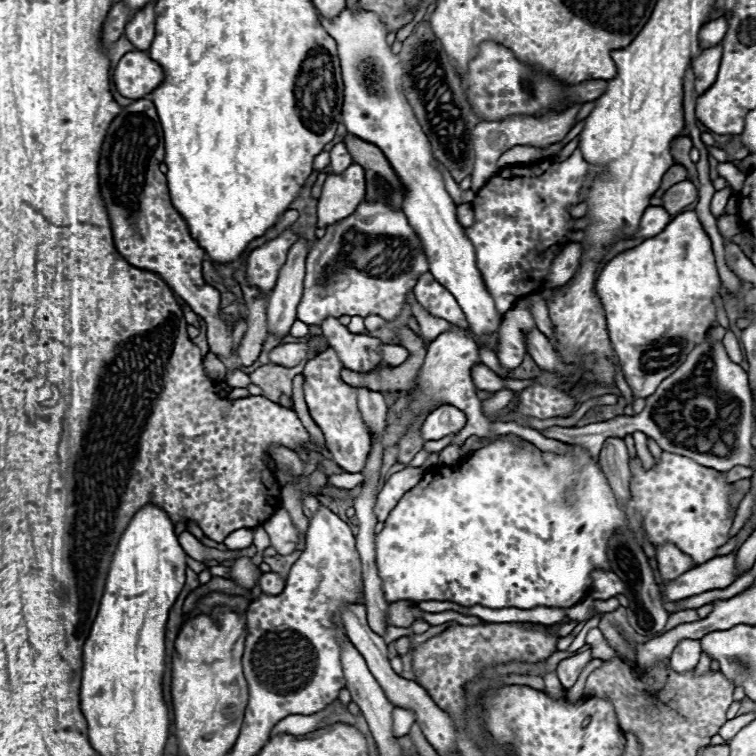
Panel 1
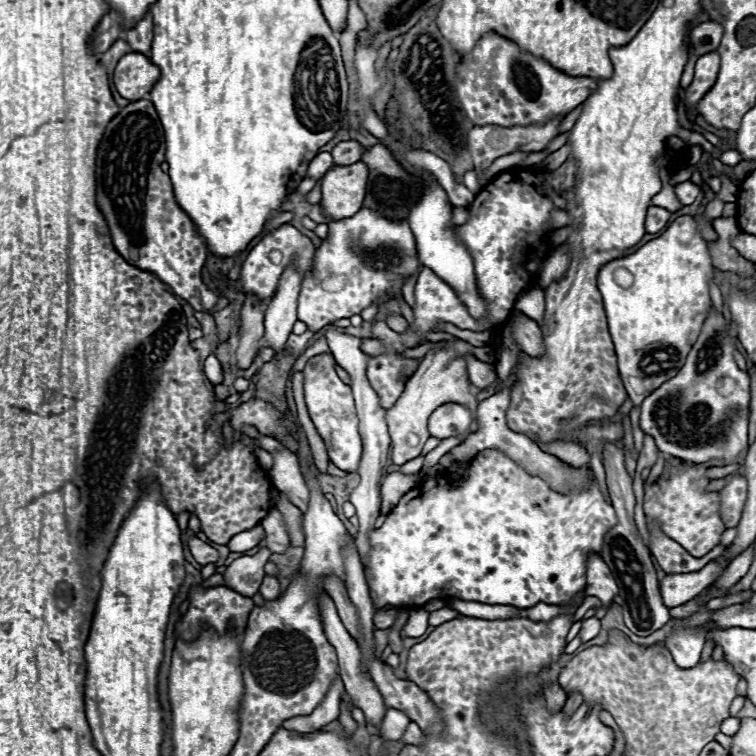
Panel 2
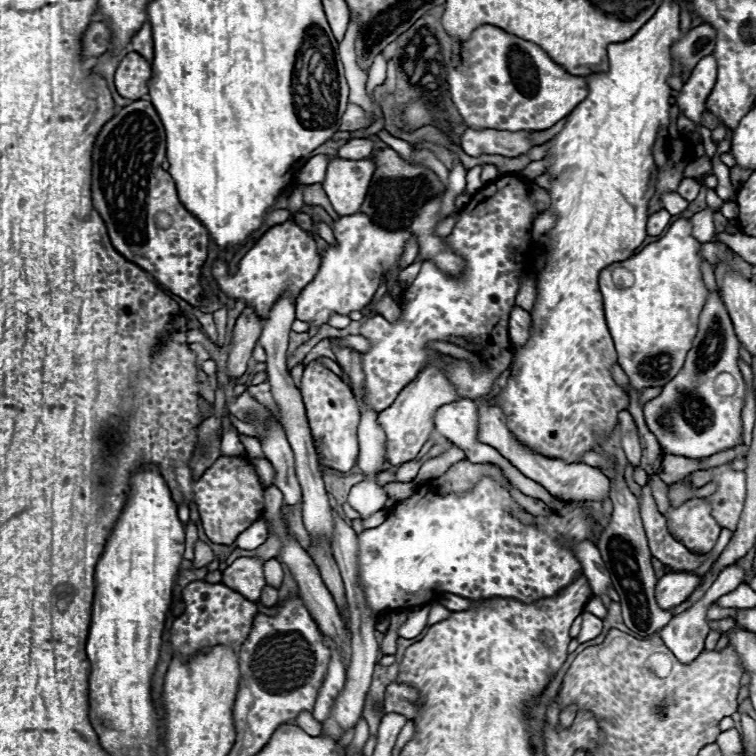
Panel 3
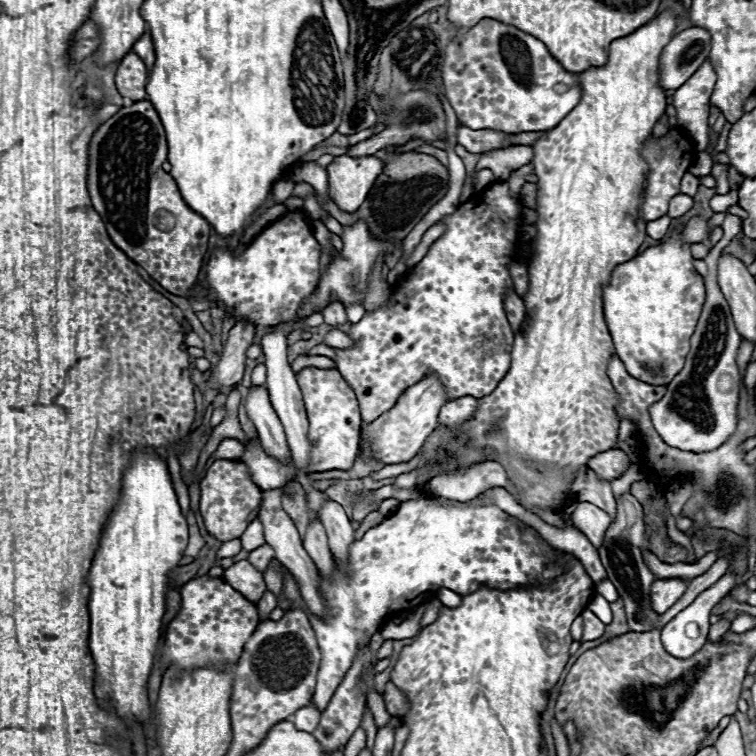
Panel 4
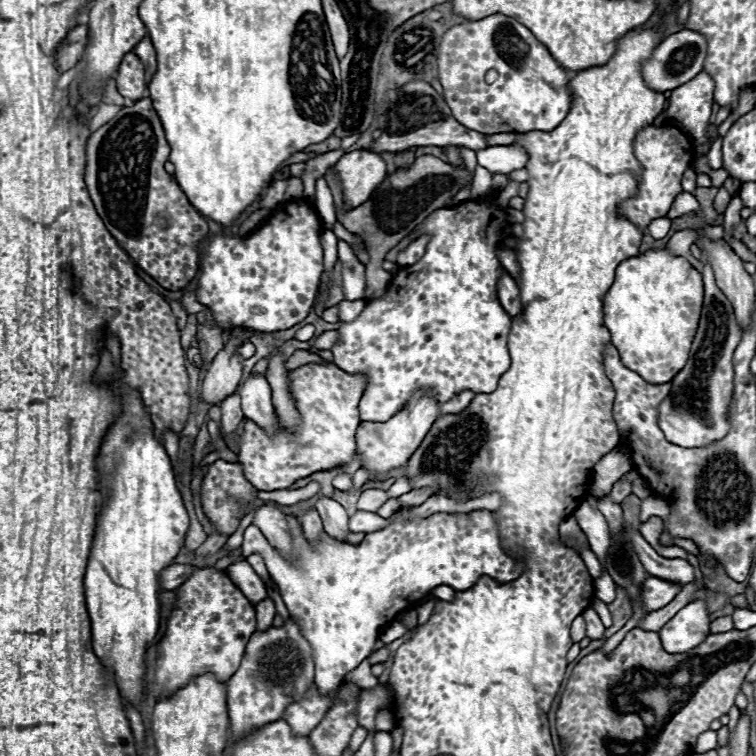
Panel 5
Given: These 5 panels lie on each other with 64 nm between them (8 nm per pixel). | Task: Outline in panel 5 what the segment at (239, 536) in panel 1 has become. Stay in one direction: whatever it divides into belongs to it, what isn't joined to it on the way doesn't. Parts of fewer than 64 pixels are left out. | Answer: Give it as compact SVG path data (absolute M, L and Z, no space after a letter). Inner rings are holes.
M476 510L470 516L436 512L424 520L398 520L378 532L366 534L366 538L358 546L334 540L326 532L322 532L316 542L308 542L302 528L294 524L294 516L286 516L286 522L294 546L292 558L284 558L274 546L270 546L270 542L256 526L246 528L240 550L244 556L260 554L264 558L270 578L276 582L290 616L312 646L316 668L314 682L322 694L338 688L344 674L372 654L380 632L398 616L398 612L412 608L414 602L426 598L436 586L444 584L454 590L468 590L482 576L492 576L498 582L510 582L522 572L522 564L506 556L506 552L500 548L494 516L486 510Z

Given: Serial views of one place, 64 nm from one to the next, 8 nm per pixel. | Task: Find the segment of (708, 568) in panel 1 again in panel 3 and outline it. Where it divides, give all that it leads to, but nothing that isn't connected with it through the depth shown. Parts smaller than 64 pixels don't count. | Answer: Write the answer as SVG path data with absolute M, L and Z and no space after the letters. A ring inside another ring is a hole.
M664 574L656 584L656 602L662 610L670 610L682 604L700 584L696 574Z

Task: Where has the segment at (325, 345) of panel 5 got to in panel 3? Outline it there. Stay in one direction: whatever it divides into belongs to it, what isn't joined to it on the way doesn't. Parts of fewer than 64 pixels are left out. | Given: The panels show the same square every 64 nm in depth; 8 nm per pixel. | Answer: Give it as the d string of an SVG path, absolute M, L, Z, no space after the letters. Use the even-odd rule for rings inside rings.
M344 336L344 338L334 338L338 344L342 344L342 346L348 346L348 348L354 348L354 350L358 350L358 352L364 352L364 350L368 350L370 346L368 346L368 342L362 338L362 336Z

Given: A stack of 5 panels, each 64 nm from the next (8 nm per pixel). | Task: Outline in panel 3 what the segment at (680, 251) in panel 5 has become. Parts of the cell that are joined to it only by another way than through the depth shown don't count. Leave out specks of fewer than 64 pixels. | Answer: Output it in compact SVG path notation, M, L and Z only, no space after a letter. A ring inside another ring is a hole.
M706 208L706 210L702 210L702 212L698 212L698 214L694 214L692 218L690 218L690 222L692 222L692 236L698 240L698 242L710 242L712 238L714 238L714 234L716 234L716 230L714 230L714 224L712 224L712 214L714 214L716 210L712 210L712 208Z

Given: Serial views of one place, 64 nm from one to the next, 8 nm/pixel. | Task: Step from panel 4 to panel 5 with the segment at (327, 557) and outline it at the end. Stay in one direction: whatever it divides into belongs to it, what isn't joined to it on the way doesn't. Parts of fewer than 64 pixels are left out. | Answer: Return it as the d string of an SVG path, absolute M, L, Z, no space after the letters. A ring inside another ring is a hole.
M312 506L302 516L302 528L304 528L304 534L308 540L316 540L318 534L322 532L322 520Z

